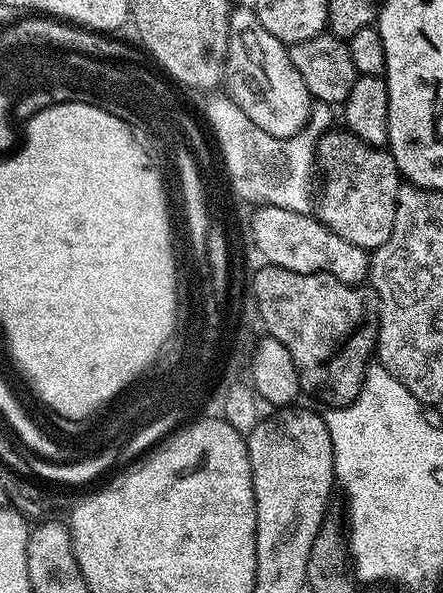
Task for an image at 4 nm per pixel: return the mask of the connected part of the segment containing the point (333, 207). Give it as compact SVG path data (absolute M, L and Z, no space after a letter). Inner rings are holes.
M349 131L336 132L322 137L320 141L320 169L326 174L320 177L316 216L333 233L340 235L340 239L346 239L346 233L350 233L348 243L373 251L385 243L388 235L392 235L400 174L394 156L385 148L365 145L357 135ZM362 201L366 201L366 217L358 217Z

